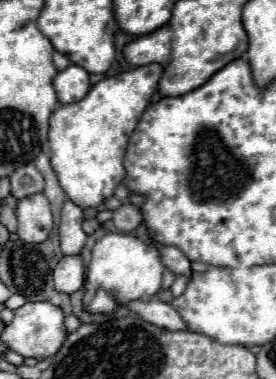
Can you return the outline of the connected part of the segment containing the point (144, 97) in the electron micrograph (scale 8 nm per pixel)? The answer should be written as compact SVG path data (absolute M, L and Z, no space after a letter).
M159 63L133 67L129 71L117 73L113 77L105 77L91 87L91 91L77 103L61 105L49 121L49 147L53 151L51 165L57 171L59 183L67 198L82 208L96 207L102 204L107 197L113 195L115 187L123 181L123 155L131 133L135 131L143 111L149 107L153 93L159 87L159 79L163 75L163 67Z

